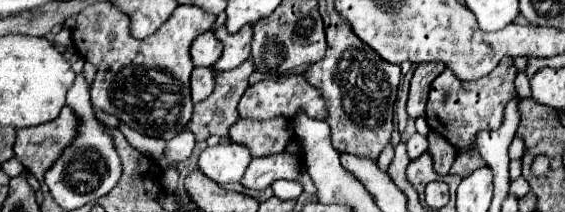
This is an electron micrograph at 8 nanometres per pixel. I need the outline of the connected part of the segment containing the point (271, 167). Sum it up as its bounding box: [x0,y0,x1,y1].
[241,153,315,195]

